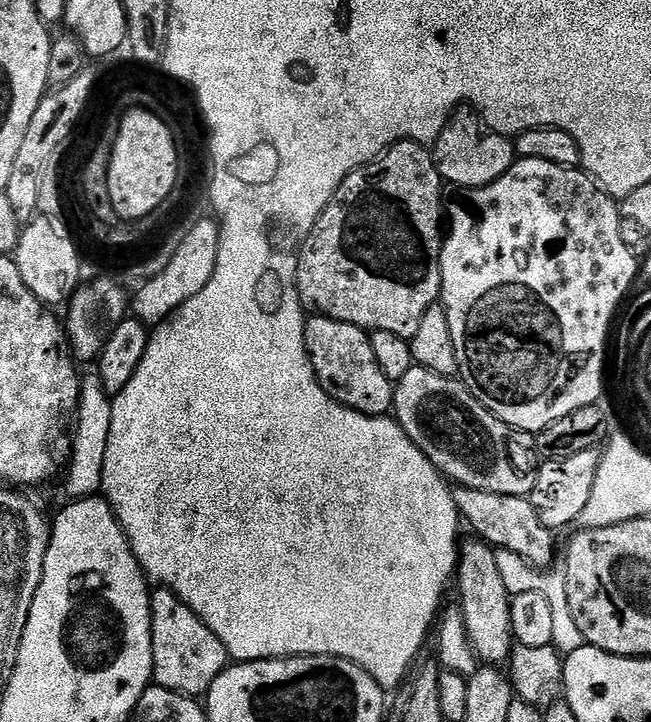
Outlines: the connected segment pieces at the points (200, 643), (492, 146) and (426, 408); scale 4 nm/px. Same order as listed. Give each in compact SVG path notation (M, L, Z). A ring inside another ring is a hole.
M157 587L151 593L152 619L152 678L159 687L181 692L184 696L203 697L210 690L214 678L229 667L226 646L218 642L218 634L182 602L169 588Z
M468 104L460 105L449 117L432 146L435 168L443 181L458 184L456 186L460 188L480 188L496 181L515 163L515 143L509 137L493 132L483 134L480 124L483 130L481 117Z
M413 366L406 378L395 381L392 397L394 418L402 426L402 430L410 438L426 458L440 471L440 475L453 485L474 490L486 490L490 494L506 494L507 496L531 497L534 482L538 478L541 459L536 453L536 438L533 433L519 432L502 422L474 394L463 380L442 374L434 374L430 370Z

